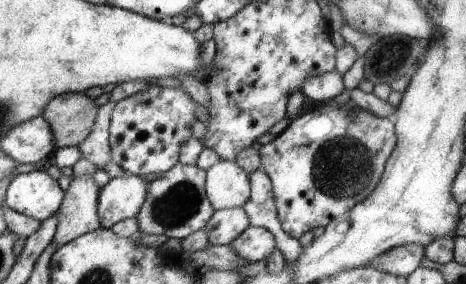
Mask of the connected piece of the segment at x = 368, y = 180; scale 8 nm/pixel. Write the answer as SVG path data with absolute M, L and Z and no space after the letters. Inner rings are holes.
M351 100L352 109L335 103L292 119L286 130L277 137L264 140L258 150L261 169L271 178L274 186L275 204L282 219L283 230L299 239L305 232L315 227L324 227L332 220L350 211L363 202L378 187L383 177L384 164L391 159L390 154L398 146L399 137L394 132L394 119L378 117L362 111Z

